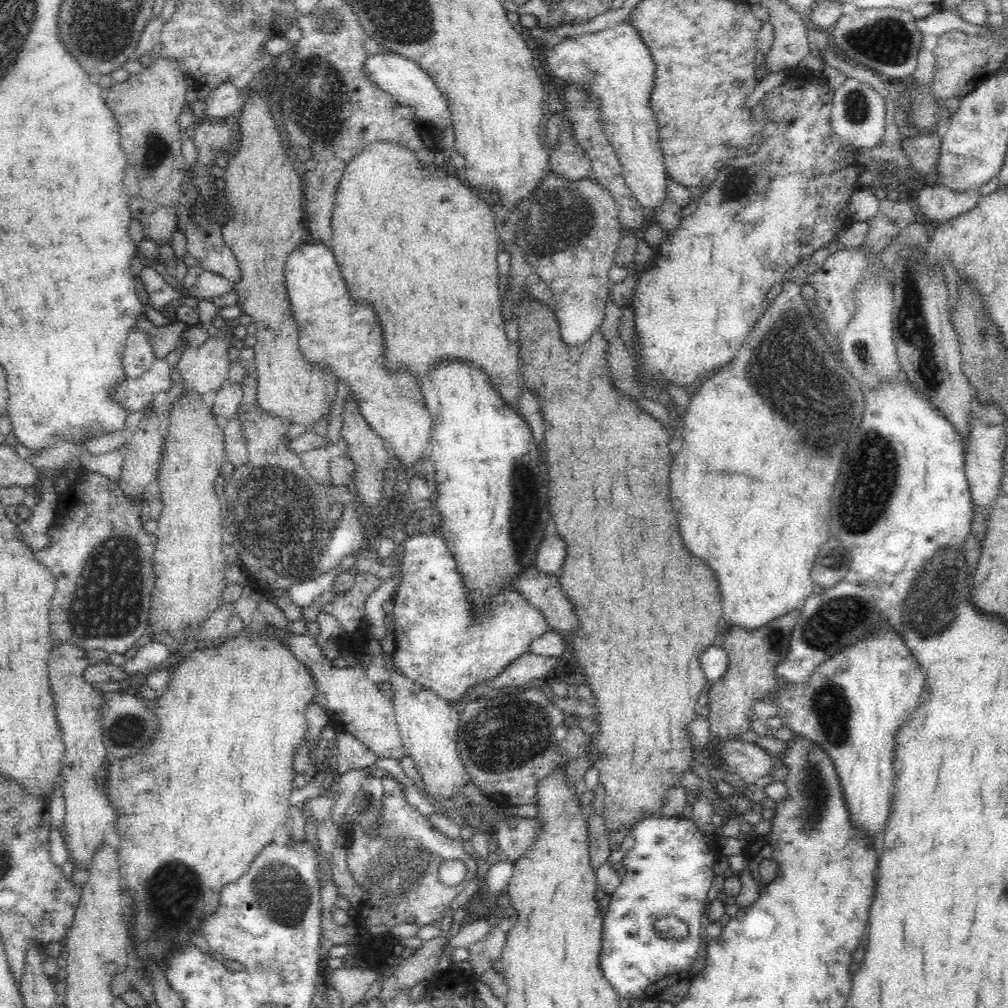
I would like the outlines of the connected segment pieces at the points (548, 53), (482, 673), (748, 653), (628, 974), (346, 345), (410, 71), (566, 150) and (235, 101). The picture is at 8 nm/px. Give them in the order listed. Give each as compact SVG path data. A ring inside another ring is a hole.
M620 22L618 26L582 36L568 37L560 44L544 51L544 62L547 64L549 74L557 81L565 81L568 84L581 84L589 94L595 94L595 98L601 102L602 121L604 132L618 153L625 183L629 186L634 199L649 216L667 198L667 182L662 149L658 146L658 126L654 114L650 110L650 88L654 86L654 68L656 63L648 48L643 44L638 31L630 24Z
M434 529L411 530L402 542L400 552L402 559L399 570L402 576L392 596L394 609L391 622L396 638L396 650L391 656L389 666L396 668L420 687L431 690L438 698L456 700L470 688L470 684L474 686L478 682L494 678L496 674L500 674L502 668L506 668L519 655L526 653L534 638L550 630L544 615L528 604L512 585L506 585L504 594L492 600L485 615L474 617L471 597L460 579L454 557L448 552L444 539Z
M800 608L796 611L789 612L779 619L771 620L762 628L755 631L746 631L740 627L729 627L724 637L723 649L728 653L729 663L726 674L718 682L709 683L707 692L709 693L709 741L707 742L708 755L718 760L721 764L722 771L727 770L723 758L717 752L717 746L726 740L740 740L745 733L752 731L750 723L752 722L754 703L762 701L770 701L773 694L777 693L782 688L782 683L786 683L780 678L775 671L778 663L781 663L787 655L792 638L793 628L796 626Z
M646 817L640 822L637 822L629 831L629 834L635 839L635 845L633 848L625 852L625 856L621 863L626 868L626 875L621 878L621 883L618 888L611 894L610 902L602 916L602 932L601 934L601 946L602 953L599 955L599 966L606 981L614 988L614 991L618 993L620 999L629 999L631 1003L638 1003L643 999L656 998L658 994L665 988L671 987L673 984L678 983L681 980L680 973L684 970L690 970L695 960L698 957L698 949L700 948L700 920L702 920L702 913L705 910L705 900L708 890L712 881L716 877L714 875L714 864L720 859L721 855L714 850L714 846L710 846L708 837L702 835L700 830L696 828L696 824L692 819L683 819L676 817ZM667 916L674 916L688 925L688 935L683 940L674 939L674 937L664 937L661 932L655 930L655 922L661 918Z
M302 243L291 252L284 266L284 284L288 293L288 303L298 325L298 351L302 359L320 365L322 371L330 371L337 381L344 381L350 387L350 397L356 401L360 415L374 434L382 437L382 443L390 447L392 456L408 470L416 470L415 465L428 458L432 417L430 416L421 385L416 377L406 371L388 373L382 359L382 326L376 319L374 308L368 303L354 303L348 295L333 252L322 243Z
M386 52L378 54L370 54L366 61L362 64L362 73L368 75L368 79L374 82L374 86L388 93L394 100L397 100L401 105L408 105L416 108L418 117L422 122L432 127L444 127L446 129L445 136L437 142L439 153L452 152L454 144L454 129L451 126L451 117L448 110L448 103L440 89L436 86L434 79L414 61L410 61L401 55Z
M564 126L561 129L561 143L555 149L548 149L548 153L551 172L556 173L556 176L568 181L579 181L589 175L590 161L586 158L586 153L582 152L582 149L574 142L572 128Z
M230 81L222 82L212 89L205 102L207 118L222 120L242 107L243 92Z

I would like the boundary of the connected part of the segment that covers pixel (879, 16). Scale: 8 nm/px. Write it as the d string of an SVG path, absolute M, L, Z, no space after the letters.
M894 8L858 9L851 16L841 16L829 31L830 45L844 59L853 59L860 66L870 68L887 80L908 79L918 64L918 50L923 41L929 41L917 30L908 12Z

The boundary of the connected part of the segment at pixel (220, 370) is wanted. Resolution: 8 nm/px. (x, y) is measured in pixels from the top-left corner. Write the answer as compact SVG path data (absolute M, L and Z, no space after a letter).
M228 336L216 339L209 337L198 347L188 347L177 363L183 383L182 397L188 393L210 399L224 386L228 374Z

